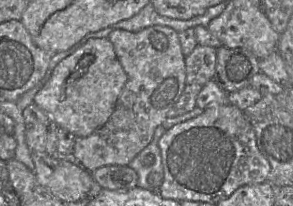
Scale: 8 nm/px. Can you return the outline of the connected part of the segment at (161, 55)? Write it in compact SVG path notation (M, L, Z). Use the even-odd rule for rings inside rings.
M156 25L139 32L116 29L107 38L113 44L117 59L127 74L127 82L106 124L89 136L75 138L73 155L90 173L103 166L129 165L151 143L155 129L168 118L168 112L178 101L186 82L186 56L182 52L179 33L173 28Z

